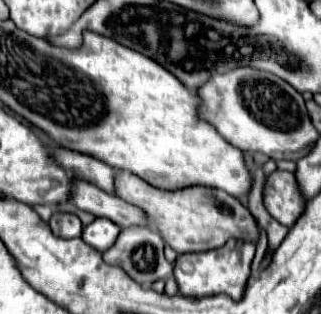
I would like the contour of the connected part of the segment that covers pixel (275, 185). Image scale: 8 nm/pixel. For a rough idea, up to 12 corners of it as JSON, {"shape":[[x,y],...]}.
{"shape":[[293,173],[267,175],[263,201],[285,227],[305,207]]}

